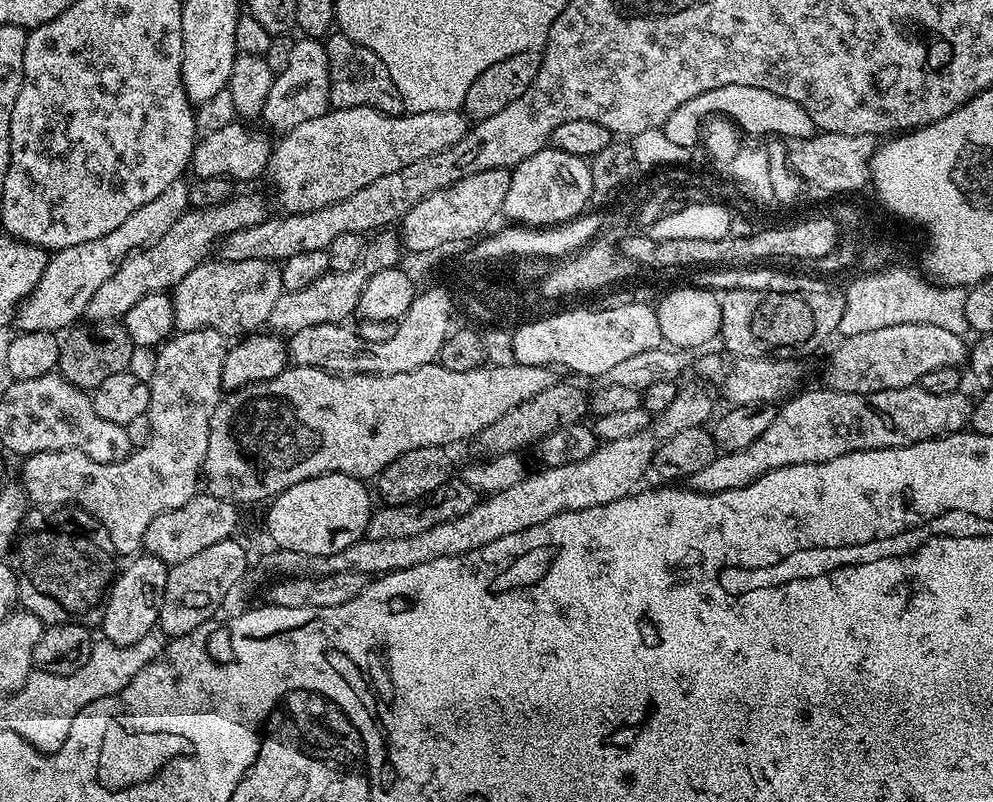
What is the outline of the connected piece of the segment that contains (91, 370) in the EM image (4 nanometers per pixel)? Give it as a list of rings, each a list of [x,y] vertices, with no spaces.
[[[101,320],[99,322],[80,322],[75,326],[67,329],[60,340],[60,363],[58,372],[65,379],[70,381],[74,387],[85,390],[91,390],[102,386],[105,378],[110,378],[110,374],[118,374],[129,367],[132,360],[134,345],[132,339],[128,336],[128,331],[124,328],[123,323],[116,320]]]

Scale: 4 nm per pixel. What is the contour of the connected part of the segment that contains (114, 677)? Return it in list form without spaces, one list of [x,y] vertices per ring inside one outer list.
[[[153,630],[130,646],[118,646],[100,638],[93,643],[86,666],[82,666],[74,674],[59,676],[39,670],[33,671],[23,686],[23,691],[28,692],[28,701],[25,702],[24,708],[28,711],[29,728],[12,720],[6,724],[7,731],[16,732],[23,740],[27,740],[45,754],[55,754],[70,734],[70,722],[78,718],[83,708],[90,706],[90,702],[118,694],[146,665],[160,659],[164,655],[165,647],[166,636],[160,630]]]

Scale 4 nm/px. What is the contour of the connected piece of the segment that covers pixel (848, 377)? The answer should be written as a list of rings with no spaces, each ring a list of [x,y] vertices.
[[[894,325],[843,337],[836,348],[827,387],[839,392],[885,392],[919,385],[922,374],[942,366],[960,366],[966,360],[965,337],[930,325]]]

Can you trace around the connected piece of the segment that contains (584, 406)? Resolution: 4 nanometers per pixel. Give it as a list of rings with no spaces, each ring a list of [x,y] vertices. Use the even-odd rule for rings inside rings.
[[[557,382],[542,390],[542,394],[534,394],[534,398],[523,400],[518,406],[506,410],[502,418],[490,422],[490,426],[480,432],[478,443],[489,457],[501,456],[507,452],[519,453],[524,450],[520,448],[527,444],[535,445],[543,436],[549,436],[562,426],[581,423],[585,419],[584,411],[587,413],[589,408],[590,396],[587,391],[584,393],[576,384]]]

